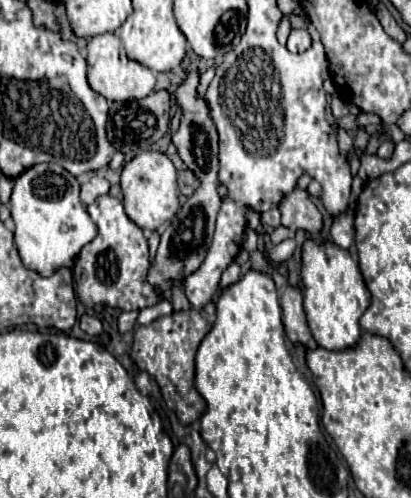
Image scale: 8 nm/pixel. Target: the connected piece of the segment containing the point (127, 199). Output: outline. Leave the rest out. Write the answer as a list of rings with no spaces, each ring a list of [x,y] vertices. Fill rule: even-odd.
[[[142,151],[122,169],[122,193],[128,217],[142,229],[156,231],[170,221],[178,211],[178,187],[176,167],[160,151]]]

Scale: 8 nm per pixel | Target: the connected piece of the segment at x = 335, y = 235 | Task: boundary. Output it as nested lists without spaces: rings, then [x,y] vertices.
[[[346,211],[344,215],[334,219],[332,229],[330,229],[334,245],[338,245],[340,249],[348,249],[352,245],[352,225],[354,225],[354,213],[352,211]]]

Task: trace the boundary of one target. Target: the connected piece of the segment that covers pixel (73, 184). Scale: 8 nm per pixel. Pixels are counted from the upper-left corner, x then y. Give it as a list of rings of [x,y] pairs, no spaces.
[[[52,163],[34,165],[14,179],[10,211],[16,223],[16,249],[26,269],[38,273],[40,277],[50,277],[62,267],[72,269],[80,249],[98,233],[96,223],[90,219],[78,193],[80,183],[66,169]]]

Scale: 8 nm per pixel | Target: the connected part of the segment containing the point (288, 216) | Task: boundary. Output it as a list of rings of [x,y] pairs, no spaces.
[[[296,187],[294,193],[288,193],[280,205],[282,225],[288,229],[306,229],[310,235],[318,235],[322,229],[322,217],[316,205],[312,203],[306,189]]]

